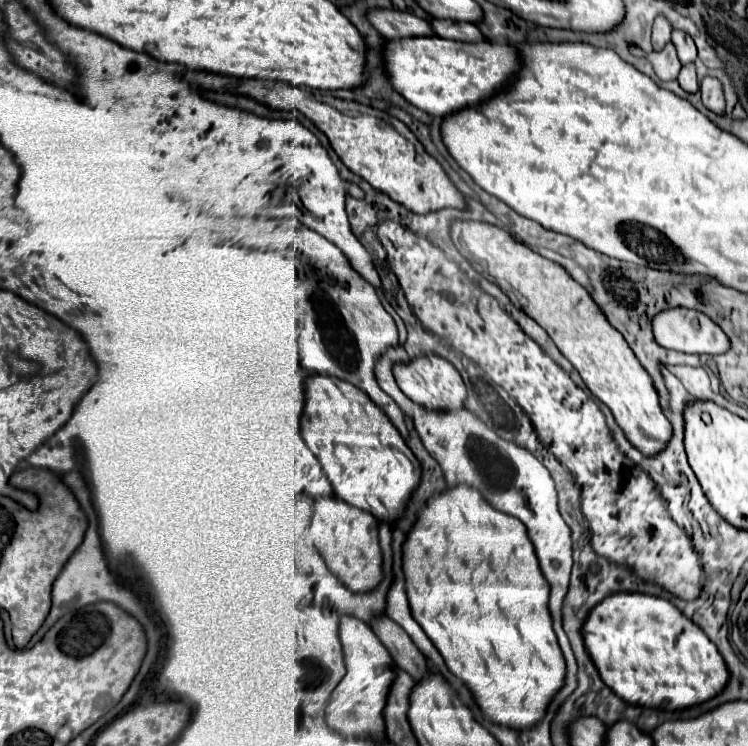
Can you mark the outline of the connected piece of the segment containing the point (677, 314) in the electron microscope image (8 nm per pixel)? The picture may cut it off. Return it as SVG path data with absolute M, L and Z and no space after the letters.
M674 308L674 310L660 312L652 320L652 328L654 328L656 342L668 350L678 350L678 352L686 352L686 354L712 354L712 356L724 354L730 350L730 340L722 332L722 328L698 310Z

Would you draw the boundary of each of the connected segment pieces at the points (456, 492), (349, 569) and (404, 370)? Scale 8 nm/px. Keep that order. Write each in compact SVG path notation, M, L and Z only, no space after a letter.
M466 484L450 488L450 490L434 496L434 498L430 498L430 502L422 508L420 518L414 524L412 532L408 534L408 538L404 542L404 576L406 576L406 596L408 596L408 604L410 604L414 620L422 626L426 636L438 648L438 652L442 654L448 670L468 686L468 690L472 692L472 696L474 696L478 708L482 710L484 718L492 724L514 728L514 730L534 728L542 720L550 700L558 694L558 688L562 688L562 684L564 684L566 662L564 662L564 656L558 648L556 634L552 630L552 616L550 616L550 610L548 610L550 586L542 578L542 572L538 568L538 558L534 554L534 546L532 546L522 522L494 510L486 500L482 500L480 492L476 492L474 488L470 488Z
M318 498L310 520L312 540L328 570L354 594L372 592L382 582L382 550L378 546L378 520L338 498Z
M422 356L422 358L416 358L408 364L402 364L402 366L396 366L394 368L394 376L396 376L396 382L400 386L400 390L412 400L412 402L418 402L422 408L428 408L428 410L444 410L444 412L454 412L458 408L464 408L464 402L466 402L466 386L462 382L462 376L458 376L458 370L446 362L444 358L440 356Z

